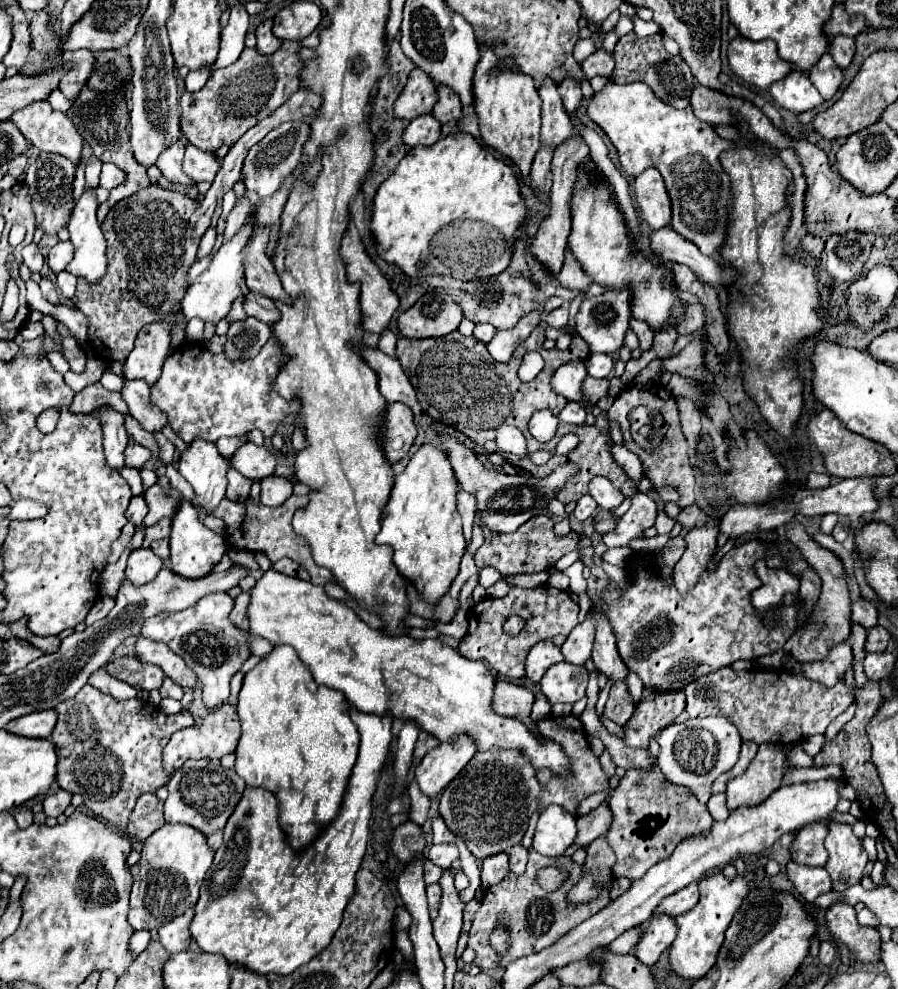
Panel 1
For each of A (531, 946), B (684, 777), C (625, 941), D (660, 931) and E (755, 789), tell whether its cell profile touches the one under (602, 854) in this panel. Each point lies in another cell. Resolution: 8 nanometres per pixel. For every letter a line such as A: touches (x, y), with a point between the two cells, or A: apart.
A: touches (571, 888)
B: apart
C: apart
D: apart
E: apart

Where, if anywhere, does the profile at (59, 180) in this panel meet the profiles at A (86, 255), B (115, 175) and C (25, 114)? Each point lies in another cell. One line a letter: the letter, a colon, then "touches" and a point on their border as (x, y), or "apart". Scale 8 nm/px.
A: touches (70, 214)
B: apart
C: touches (60, 154)

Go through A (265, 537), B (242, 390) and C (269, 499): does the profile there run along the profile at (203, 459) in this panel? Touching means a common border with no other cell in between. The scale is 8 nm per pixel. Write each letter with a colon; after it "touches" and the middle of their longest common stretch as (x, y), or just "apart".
A: touches (214, 508)
B: touches (200, 438)
C: apart

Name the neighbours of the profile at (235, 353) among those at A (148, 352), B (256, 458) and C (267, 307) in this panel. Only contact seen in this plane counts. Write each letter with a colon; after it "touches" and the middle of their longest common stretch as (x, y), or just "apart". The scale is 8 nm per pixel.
A: apart
B: apart
C: touches (259, 320)

